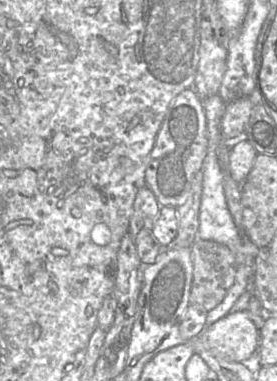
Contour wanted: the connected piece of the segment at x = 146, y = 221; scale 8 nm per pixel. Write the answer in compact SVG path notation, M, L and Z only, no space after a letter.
M148 186L137 192L128 232L135 238L141 231L152 231L161 205Z

